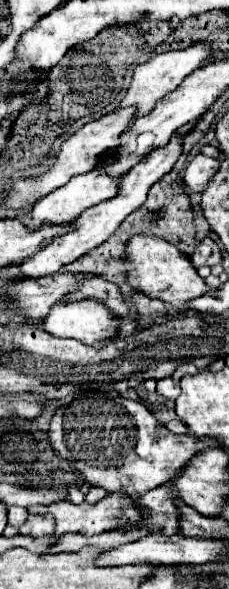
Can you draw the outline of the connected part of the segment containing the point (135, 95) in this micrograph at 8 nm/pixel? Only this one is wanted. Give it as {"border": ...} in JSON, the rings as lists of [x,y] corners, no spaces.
{"border":[[[198,43],[198,45],[186,47],[182,51],[160,53],[154,59],[150,59],[150,61],[146,61],[142,65],[136,65],[134,67],[134,75],[132,75],[132,83],[130,83],[124,99],[120,101],[120,105],[114,111],[122,109],[122,107],[136,107],[134,119],[140,117],[140,115],[148,115],[154,109],[154,105],[156,105],[158,99],[162,99],[164,95],[168,95],[170,91],[174,91],[182,83],[182,79],[186,75],[190,75],[194,69],[202,67],[204,63],[208,63],[208,59],[210,59],[210,47]]]}

